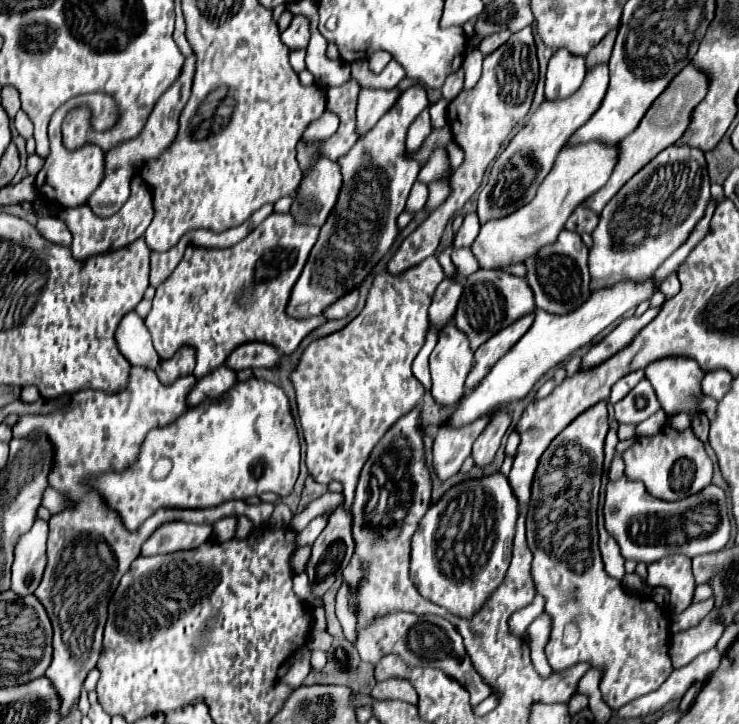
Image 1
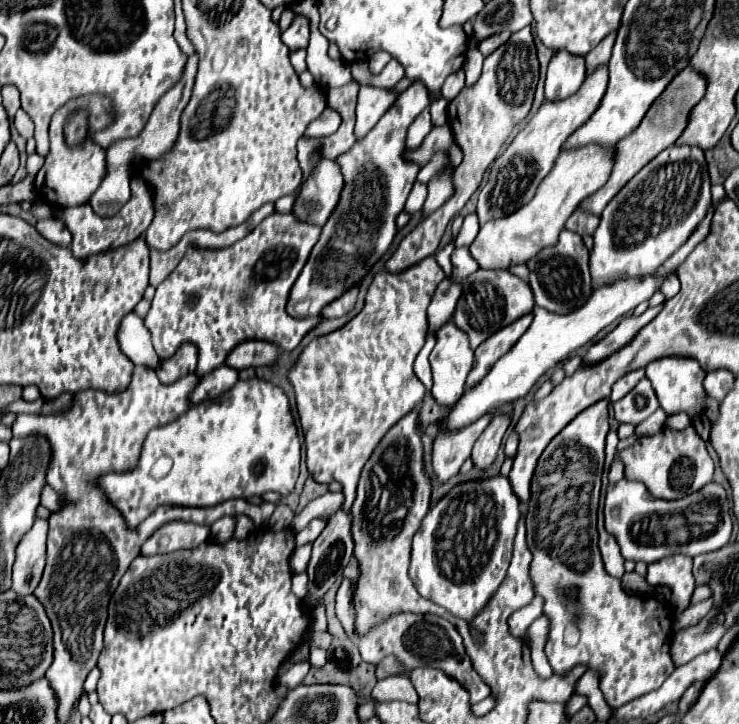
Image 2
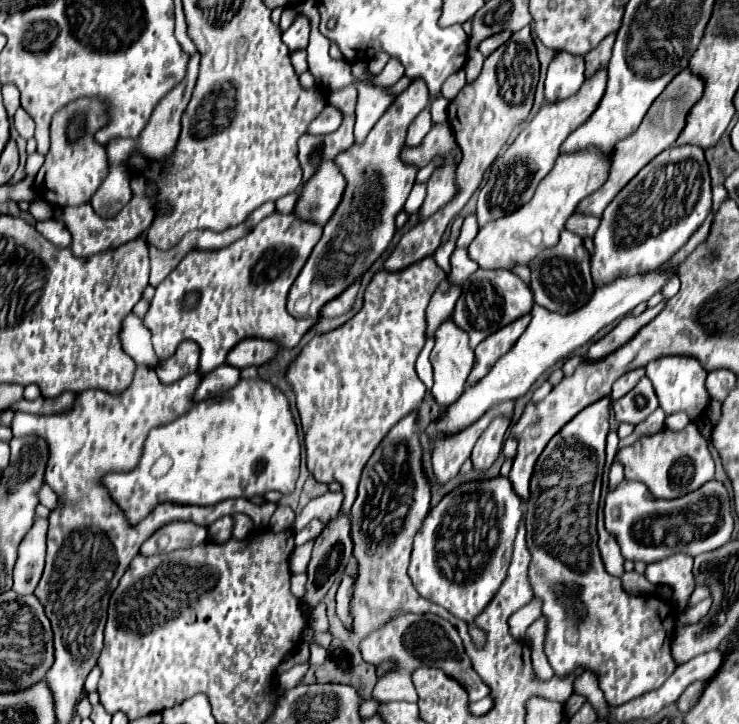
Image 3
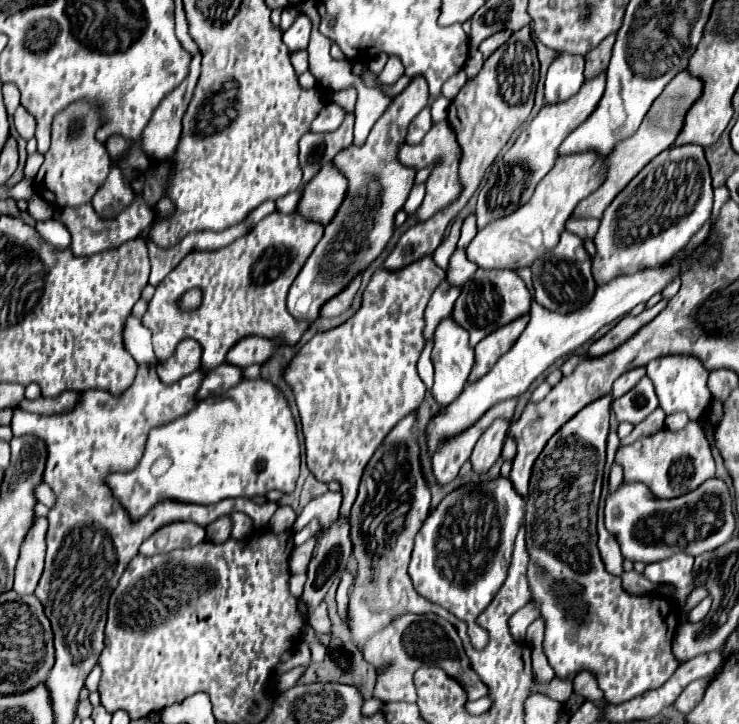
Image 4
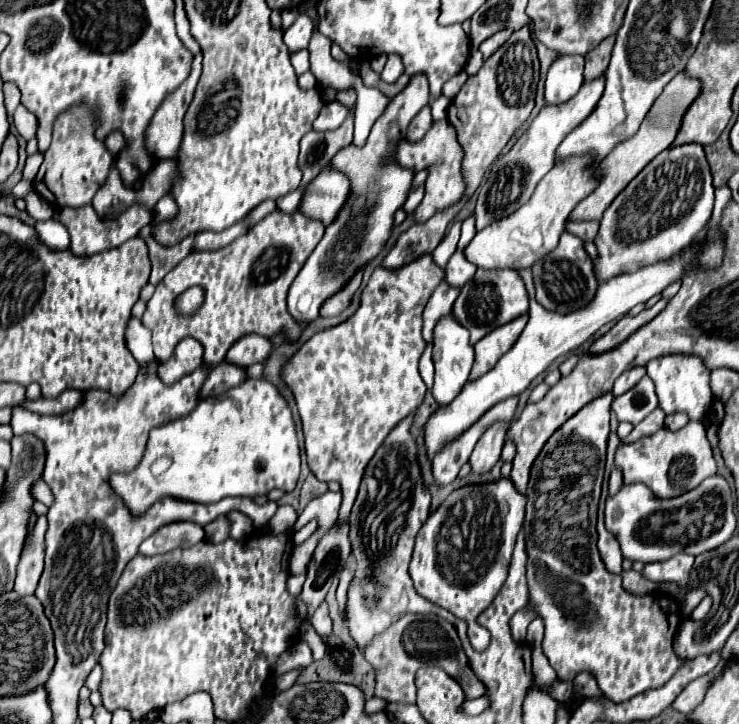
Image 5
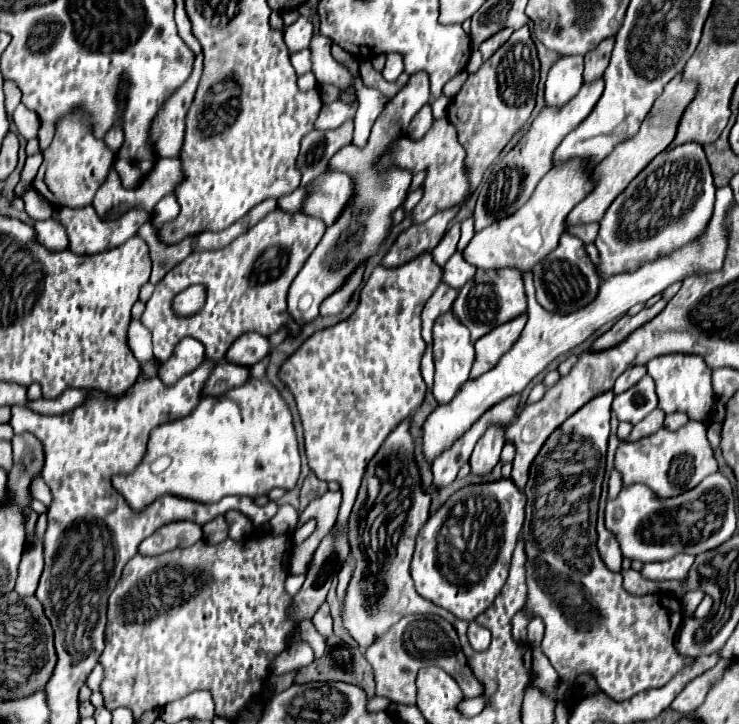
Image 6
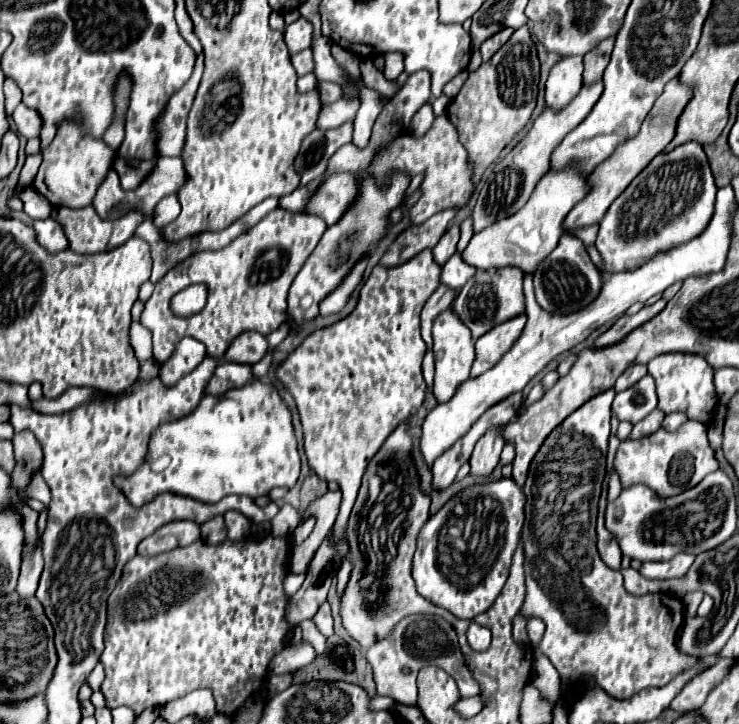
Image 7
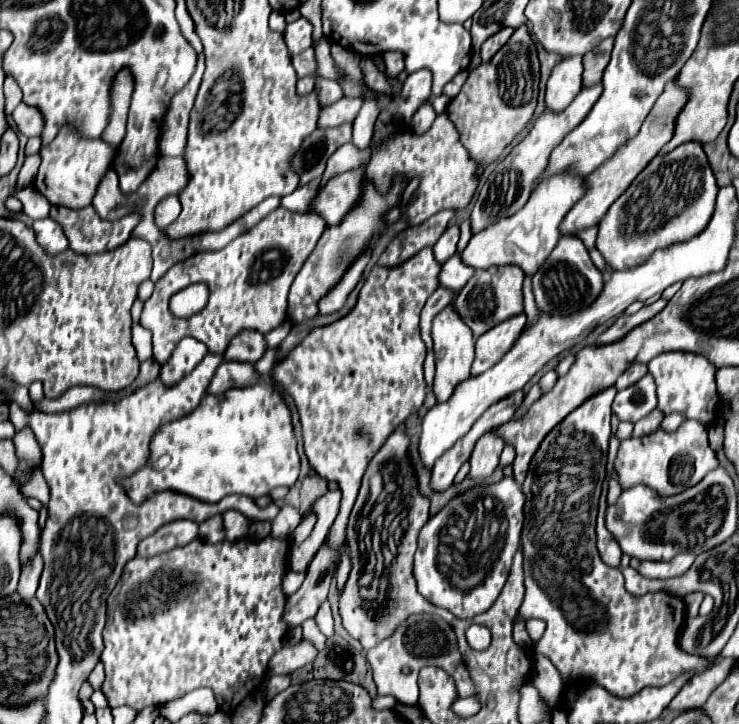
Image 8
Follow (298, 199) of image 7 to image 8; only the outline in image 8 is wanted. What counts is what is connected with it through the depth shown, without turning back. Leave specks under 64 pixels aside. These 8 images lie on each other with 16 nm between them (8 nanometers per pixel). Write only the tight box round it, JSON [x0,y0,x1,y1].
[280,182,316,214]

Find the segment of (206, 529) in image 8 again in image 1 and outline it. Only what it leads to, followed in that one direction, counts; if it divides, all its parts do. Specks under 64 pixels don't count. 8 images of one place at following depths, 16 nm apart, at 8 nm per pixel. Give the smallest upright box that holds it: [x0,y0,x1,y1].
[214,516,236,542]

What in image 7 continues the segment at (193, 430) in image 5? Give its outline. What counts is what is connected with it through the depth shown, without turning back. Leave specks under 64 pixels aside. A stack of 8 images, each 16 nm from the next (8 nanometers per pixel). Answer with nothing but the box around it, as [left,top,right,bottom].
[114,380,300,508]

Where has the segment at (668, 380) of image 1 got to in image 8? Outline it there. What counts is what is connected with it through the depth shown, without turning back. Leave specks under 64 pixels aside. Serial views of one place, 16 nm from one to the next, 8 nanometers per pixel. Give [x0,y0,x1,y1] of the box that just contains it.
[648,352,718,424]

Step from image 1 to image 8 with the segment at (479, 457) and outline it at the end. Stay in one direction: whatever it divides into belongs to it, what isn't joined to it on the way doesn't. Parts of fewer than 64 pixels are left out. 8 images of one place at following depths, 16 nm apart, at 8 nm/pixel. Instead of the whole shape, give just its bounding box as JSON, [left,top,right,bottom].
[470,430,504,478]

